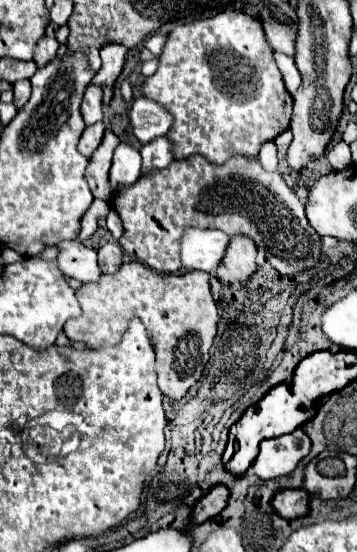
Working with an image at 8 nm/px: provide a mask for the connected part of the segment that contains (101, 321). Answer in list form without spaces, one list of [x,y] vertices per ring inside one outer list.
[[[130,262],[122,264],[116,274],[106,274],[100,276],[98,282],[82,284],[76,290],[76,298],[82,316],[68,320],[64,326],[70,340],[84,342],[90,348],[112,346],[120,342],[128,322],[140,318],[156,352],[156,372],[162,394],[180,400],[190,390],[190,384],[200,380],[200,366],[204,368],[208,362],[208,350],[220,320],[206,272],[160,274],[140,262]]]

